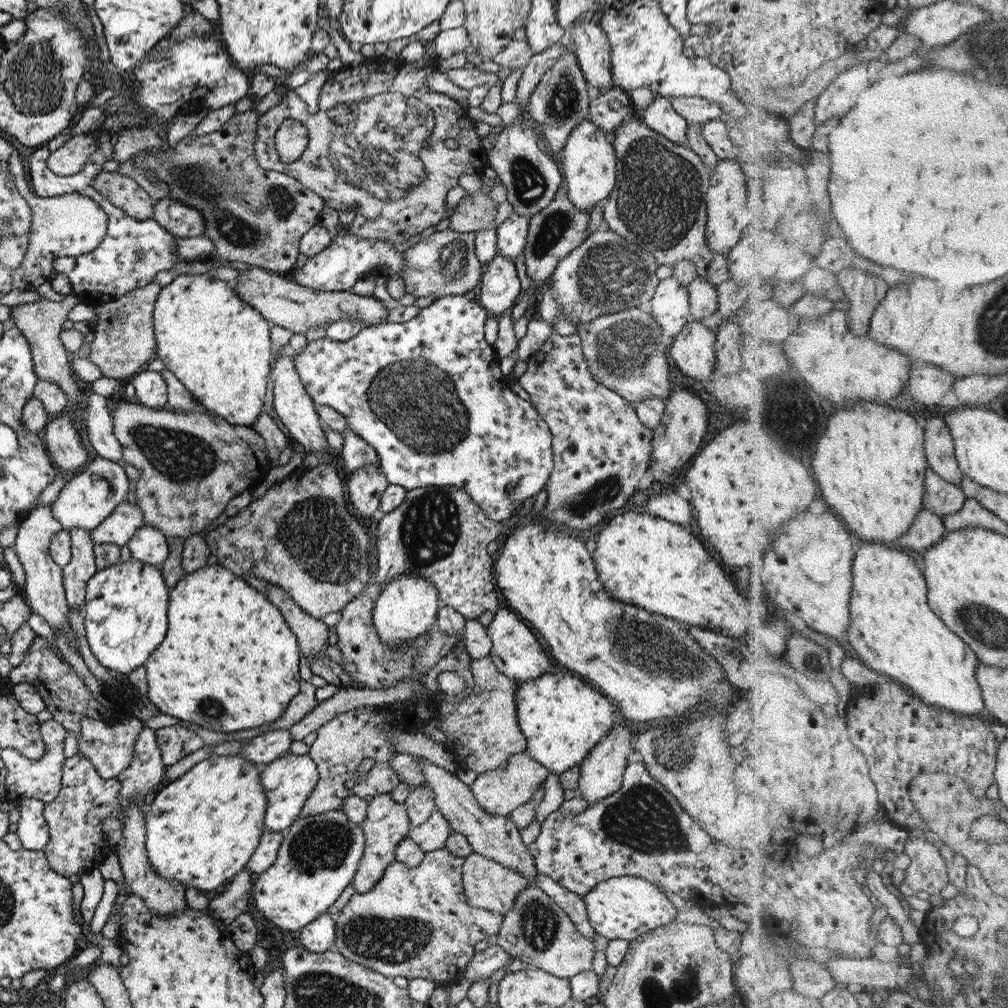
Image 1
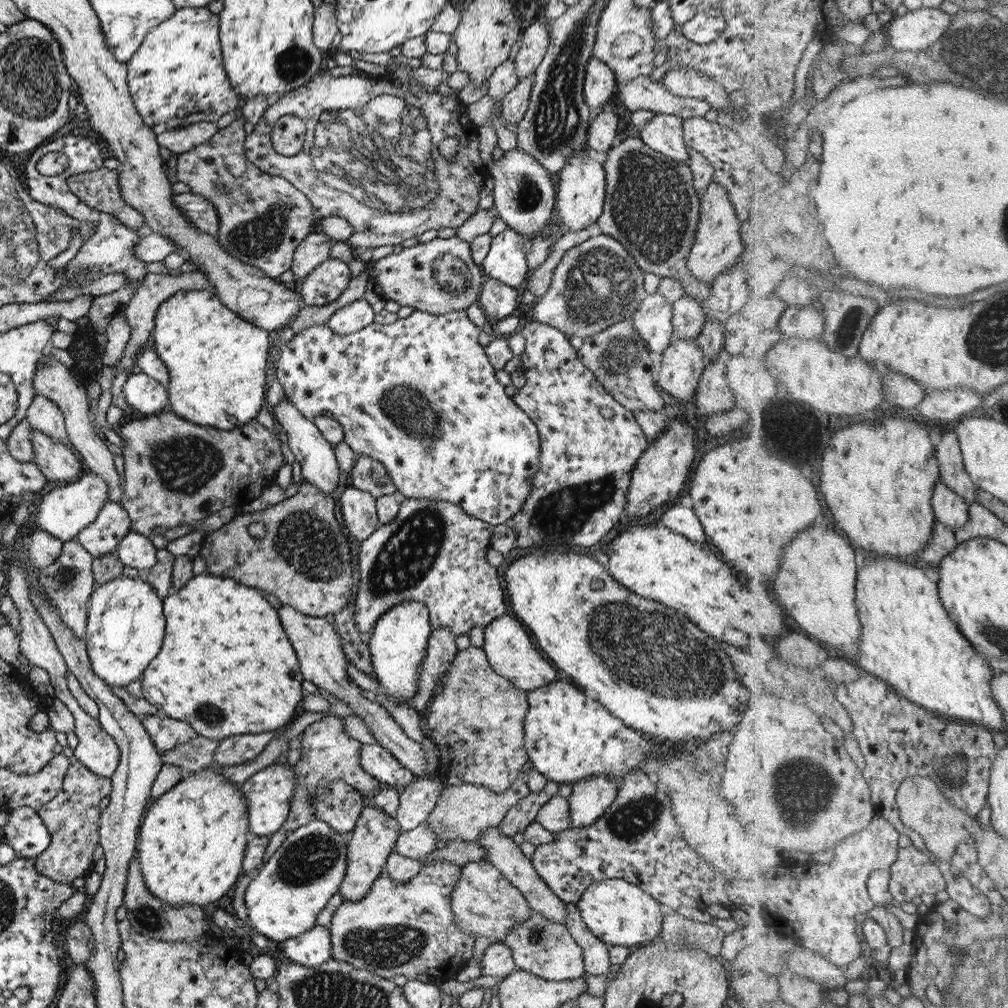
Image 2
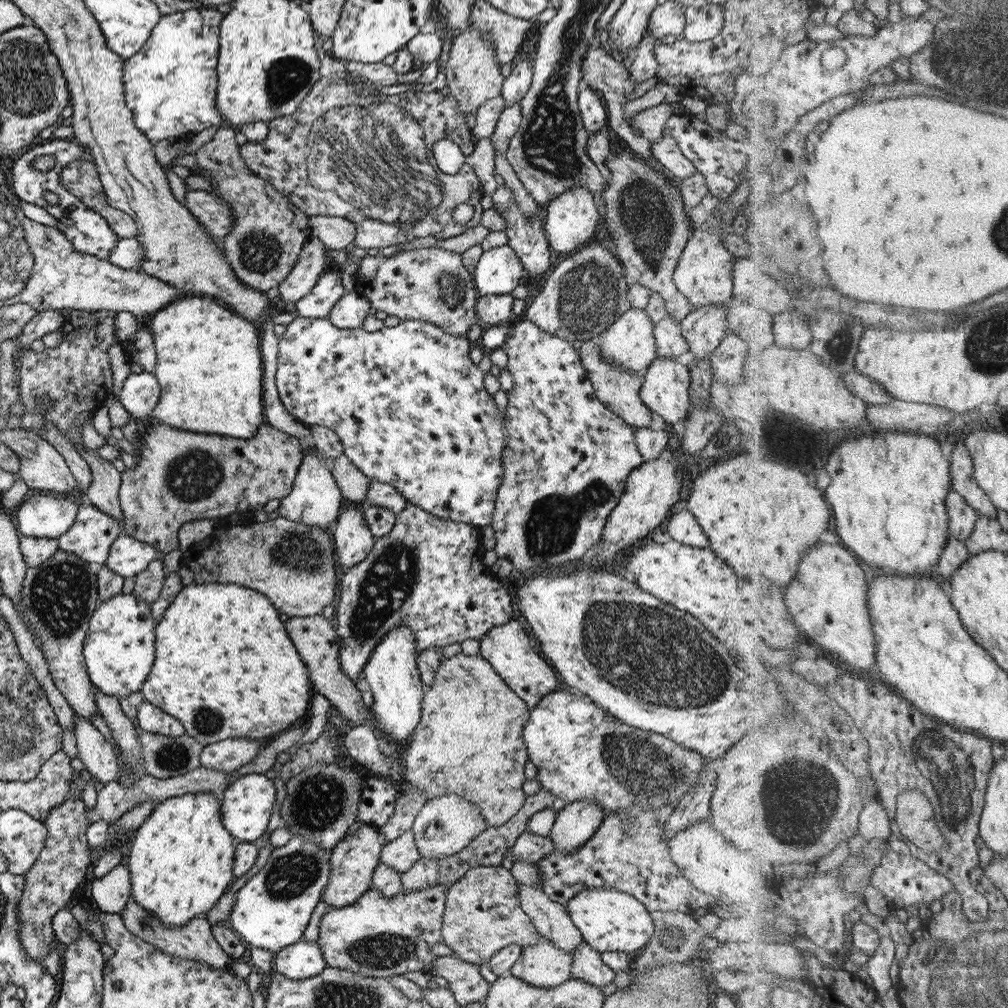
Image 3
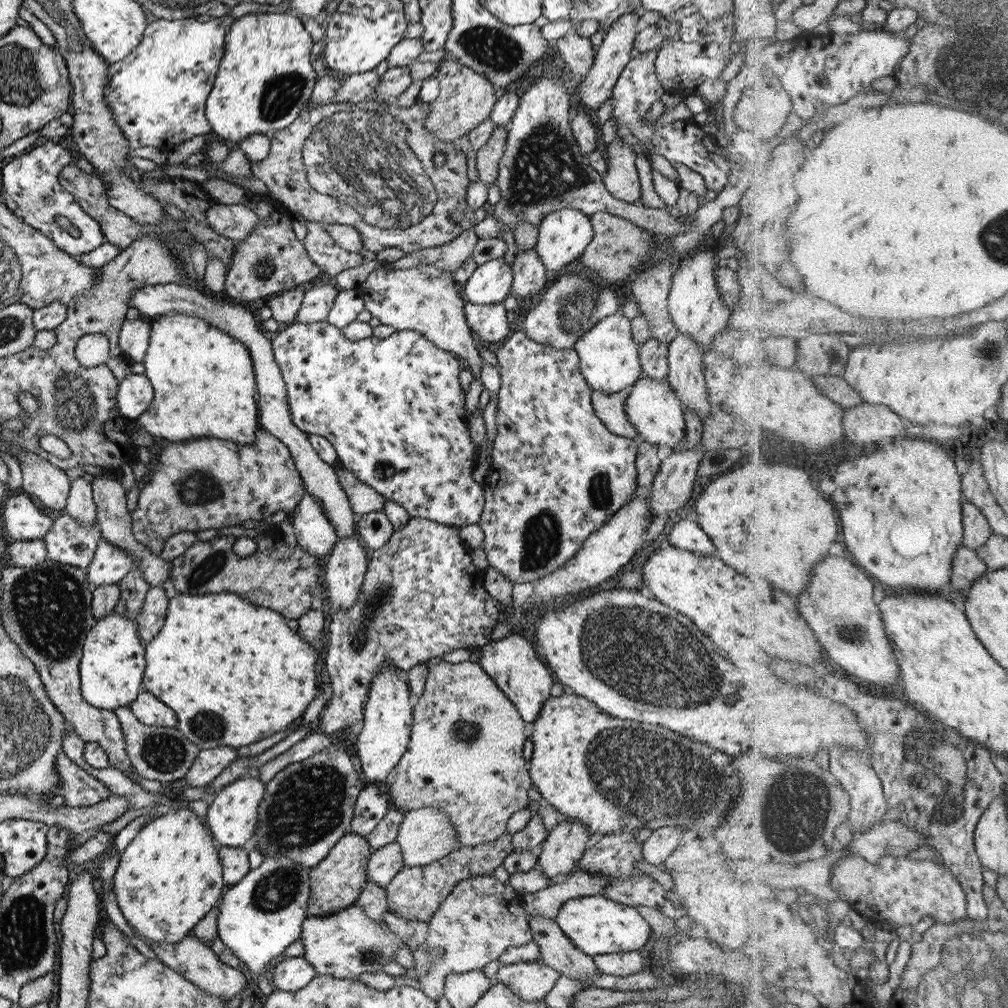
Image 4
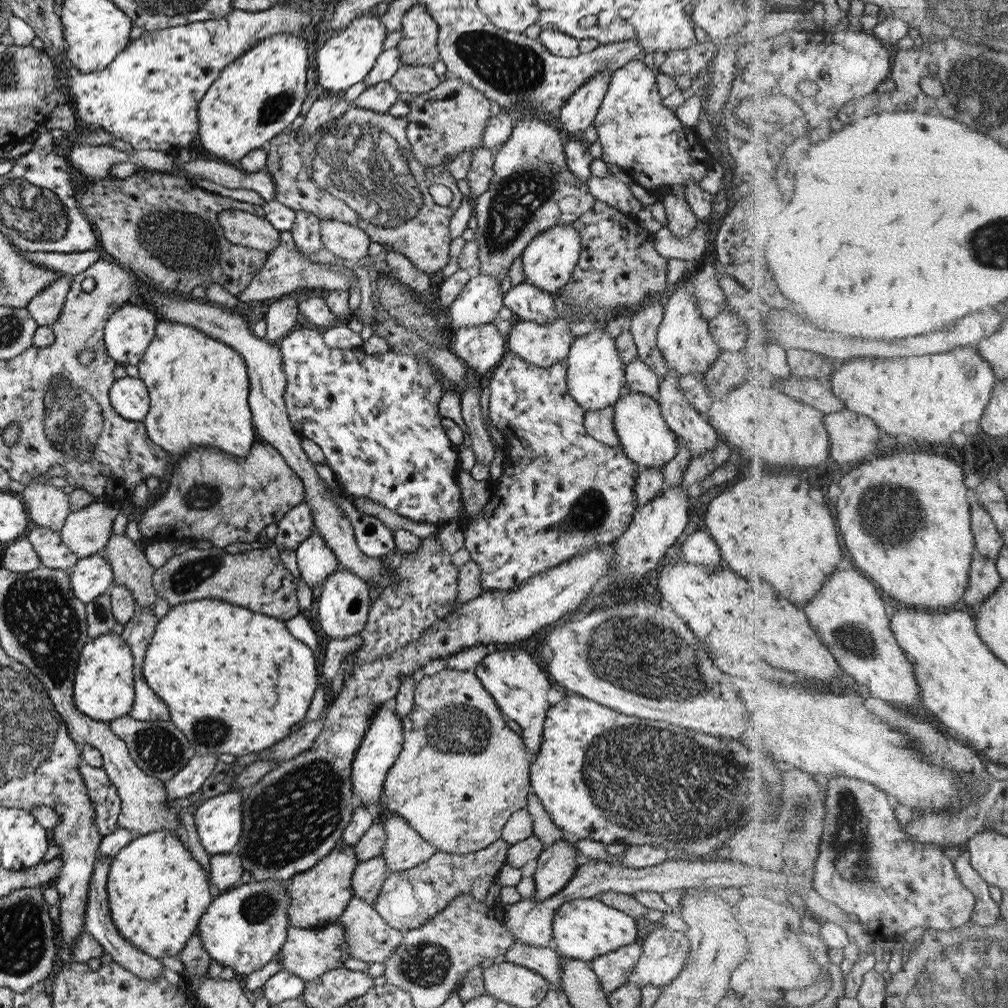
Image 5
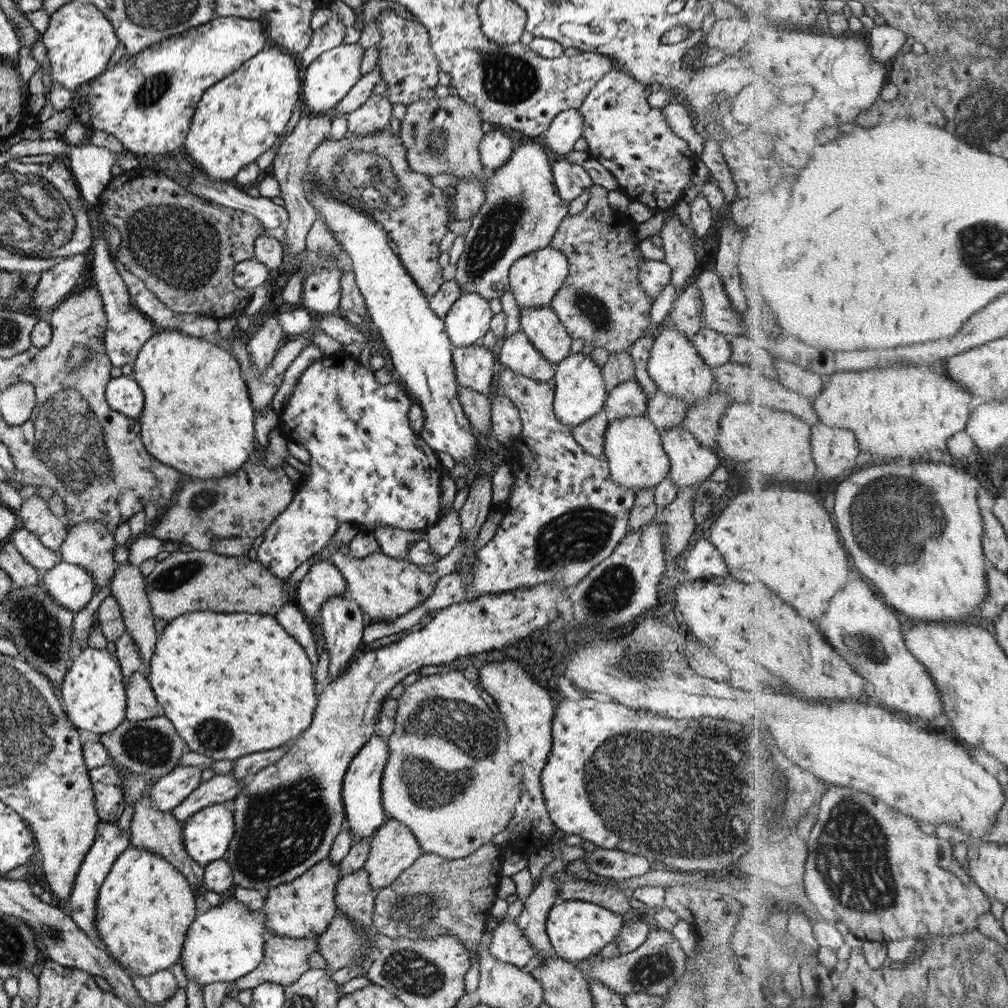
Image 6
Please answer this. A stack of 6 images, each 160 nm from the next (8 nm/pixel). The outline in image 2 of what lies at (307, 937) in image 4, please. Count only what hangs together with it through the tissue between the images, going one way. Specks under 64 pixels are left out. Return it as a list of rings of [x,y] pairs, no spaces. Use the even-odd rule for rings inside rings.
[[[433,861],[428,865],[423,865],[417,871],[415,876],[408,878],[405,882],[397,882],[392,878],[385,875],[379,875],[371,885],[371,888],[367,891],[367,894],[363,896],[361,900],[356,901],[342,901],[339,906],[333,911],[330,918],[330,925],[328,931],[330,934],[330,951],[331,956],[334,959],[352,964],[355,968],[365,969],[373,971],[377,976],[388,979],[390,976],[405,976],[406,980],[415,980],[420,978],[421,974],[425,974],[430,981],[450,979],[457,968],[460,968],[472,955],[474,938],[465,931],[460,931],[456,925],[455,915],[452,913],[450,907],[451,891],[454,889],[455,883],[460,875],[460,868],[449,861]]]

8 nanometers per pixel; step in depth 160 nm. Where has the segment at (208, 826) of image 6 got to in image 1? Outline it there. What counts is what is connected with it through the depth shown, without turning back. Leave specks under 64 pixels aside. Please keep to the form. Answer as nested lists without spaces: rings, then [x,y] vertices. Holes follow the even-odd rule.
[[[290,752],[261,766],[259,778],[267,799],[265,814],[263,814],[265,832],[283,833],[298,819],[299,811],[317,782],[318,772],[316,768],[317,765],[309,758],[308,754],[293,755]]]

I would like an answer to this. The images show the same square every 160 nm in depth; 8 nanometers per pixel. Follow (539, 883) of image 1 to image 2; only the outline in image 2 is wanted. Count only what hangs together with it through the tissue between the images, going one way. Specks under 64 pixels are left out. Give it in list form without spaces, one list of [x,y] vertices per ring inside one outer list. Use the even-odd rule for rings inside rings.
[[[563,902],[566,910],[564,925],[571,938],[582,948],[583,966],[585,975],[605,975],[610,964],[620,965],[629,952],[629,948],[621,945],[607,946],[601,942],[585,926],[580,917],[576,903]]]

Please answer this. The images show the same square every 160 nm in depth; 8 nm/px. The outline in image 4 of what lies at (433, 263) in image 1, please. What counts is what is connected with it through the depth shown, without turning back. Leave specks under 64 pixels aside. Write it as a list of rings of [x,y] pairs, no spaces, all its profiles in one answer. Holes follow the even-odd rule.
[[[306,221],[306,233],[301,242],[313,264],[328,278],[362,264],[363,257],[359,253],[347,252],[335,244],[322,229],[322,223]],[[383,264],[371,270],[359,286],[353,288],[357,296],[363,301],[364,309],[371,317],[377,318],[380,324],[392,326],[395,330],[414,330],[420,332],[430,340],[439,350],[451,352],[459,358],[462,367],[471,371],[473,380],[479,378],[480,367],[483,362],[476,349],[475,336],[464,315],[464,300],[461,286],[456,283],[452,272],[442,271],[435,265],[418,264],[416,267],[404,269],[386,269]]]

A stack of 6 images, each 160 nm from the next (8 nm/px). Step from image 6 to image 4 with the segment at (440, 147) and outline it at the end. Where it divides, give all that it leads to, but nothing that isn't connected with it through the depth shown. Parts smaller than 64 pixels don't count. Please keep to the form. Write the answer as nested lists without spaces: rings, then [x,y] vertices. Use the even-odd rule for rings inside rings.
[[[451,56],[445,58],[437,65],[437,81],[439,81],[439,94],[429,103],[429,115],[423,123],[423,128],[437,140],[449,142],[469,134],[477,124],[483,122],[493,109],[495,91],[493,85],[483,74],[465,68]]]

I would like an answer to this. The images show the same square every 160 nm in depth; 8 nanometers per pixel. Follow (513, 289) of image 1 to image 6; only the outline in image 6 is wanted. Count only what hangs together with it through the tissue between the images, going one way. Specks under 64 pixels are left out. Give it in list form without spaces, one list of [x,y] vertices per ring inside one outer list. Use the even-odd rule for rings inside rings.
[[[480,342],[469,348],[452,348],[452,367],[459,385],[489,396],[498,364],[496,349],[483,348]]]

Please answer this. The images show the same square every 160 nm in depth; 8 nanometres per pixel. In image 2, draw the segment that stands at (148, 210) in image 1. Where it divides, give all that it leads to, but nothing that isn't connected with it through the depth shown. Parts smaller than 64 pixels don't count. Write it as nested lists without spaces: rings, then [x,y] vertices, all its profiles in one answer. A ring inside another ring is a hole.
[[[101,167],[74,173],[68,177],[66,183],[71,194],[77,196],[85,206],[119,219],[121,224],[131,230],[137,230],[144,225],[143,216],[121,200],[118,172],[115,169]]]

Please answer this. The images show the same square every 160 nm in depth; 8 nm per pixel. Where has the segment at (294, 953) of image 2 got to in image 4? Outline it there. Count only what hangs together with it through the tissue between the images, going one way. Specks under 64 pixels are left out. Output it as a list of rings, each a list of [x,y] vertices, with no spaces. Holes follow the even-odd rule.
[[[283,957],[273,965],[272,984],[274,988],[291,992],[305,986],[315,975],[315,969],[305,957]]]

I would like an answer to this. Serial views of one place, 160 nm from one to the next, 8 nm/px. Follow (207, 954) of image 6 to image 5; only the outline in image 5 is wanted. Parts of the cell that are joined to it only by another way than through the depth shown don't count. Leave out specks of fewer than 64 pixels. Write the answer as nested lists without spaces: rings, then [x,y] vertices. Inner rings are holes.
[[[250,879],[215,893],[196,928],[211,961],[228,966],[242,979],[275,958],[290,926],[287,914],[290,896],[286,893],[286,883],[287,880],[281,879]]]

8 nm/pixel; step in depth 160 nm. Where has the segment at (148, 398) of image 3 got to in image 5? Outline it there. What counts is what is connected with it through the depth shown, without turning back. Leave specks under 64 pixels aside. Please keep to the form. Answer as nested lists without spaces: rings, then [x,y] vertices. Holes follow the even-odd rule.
[[[126,375],[115,380],[108,390],[108,399],[125,420],[142,421],[150,408],[148,390],[139,377]]]

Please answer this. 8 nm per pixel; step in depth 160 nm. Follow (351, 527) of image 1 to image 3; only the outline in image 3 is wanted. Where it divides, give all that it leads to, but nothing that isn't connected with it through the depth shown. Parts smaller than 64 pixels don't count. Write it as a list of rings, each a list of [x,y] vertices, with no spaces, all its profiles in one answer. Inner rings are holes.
[[[277,517],[264,522],[251,522],[226,528],[215,527],[212,534],[196,542],[191,548],[189,571],[192,572],[193,584],[237,584],[251,588],[269,599],[269,602],[281,614],[291,618],[306,618],[321,614],[327,605],[334,605],[335,562],[332,536],[321,527],[311,525],[307,528],[301,521],[292,521]]]

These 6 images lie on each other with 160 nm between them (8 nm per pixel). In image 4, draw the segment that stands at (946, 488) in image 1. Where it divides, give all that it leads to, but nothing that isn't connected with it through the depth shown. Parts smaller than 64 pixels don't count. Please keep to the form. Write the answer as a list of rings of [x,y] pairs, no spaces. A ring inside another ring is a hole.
[[[963,498],[963,545],[973,551],[983,548],[993,534],[992,526],[983,511],[971,501]]]

